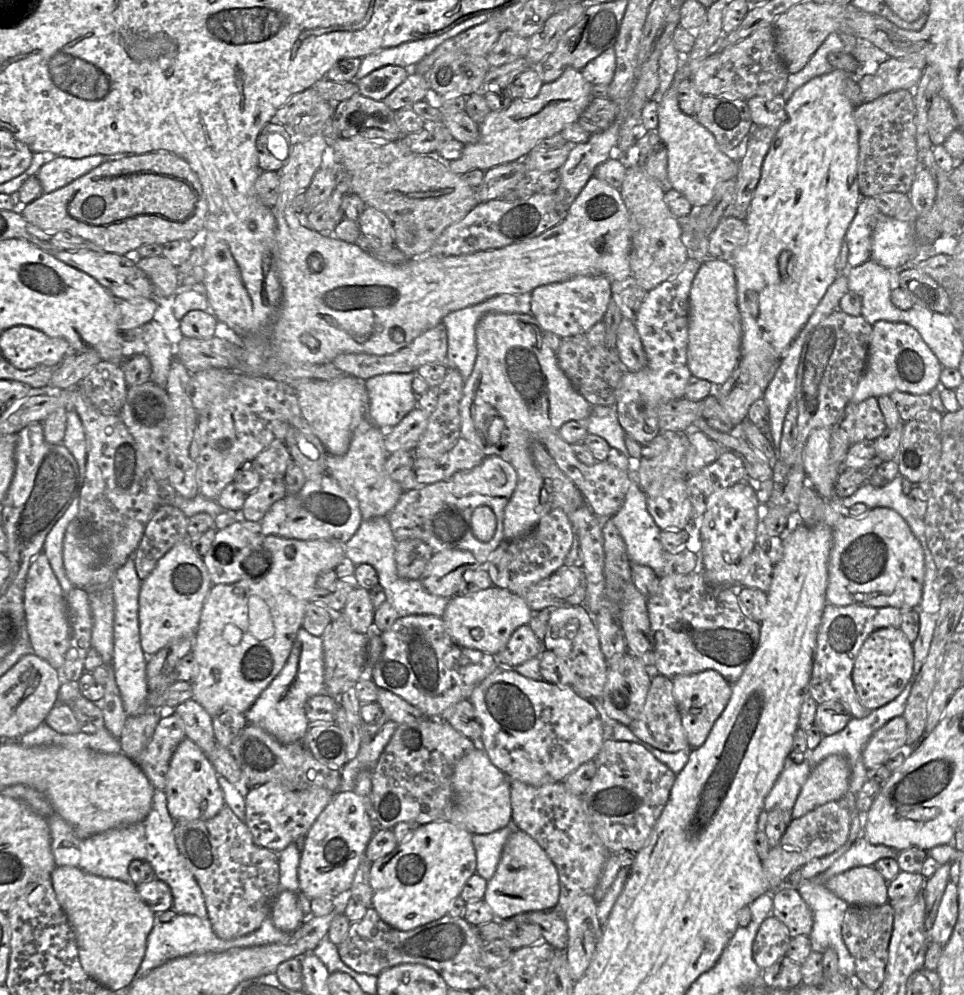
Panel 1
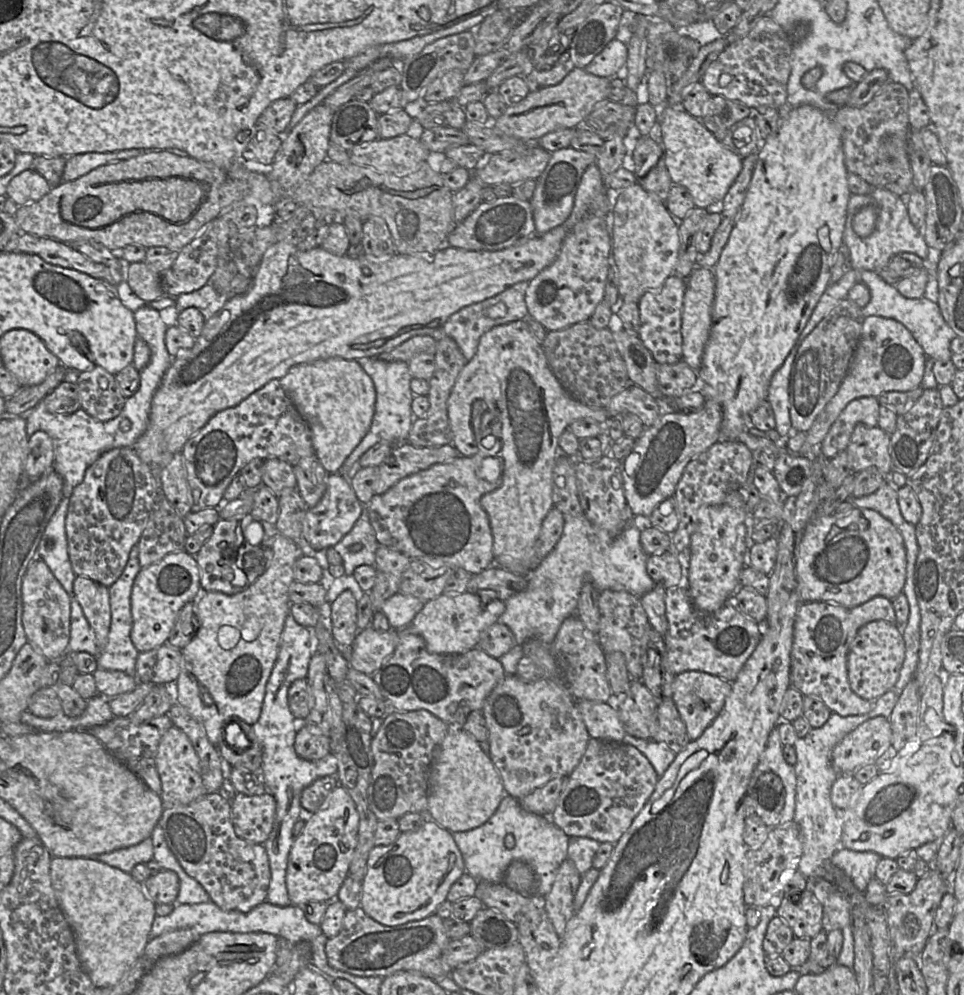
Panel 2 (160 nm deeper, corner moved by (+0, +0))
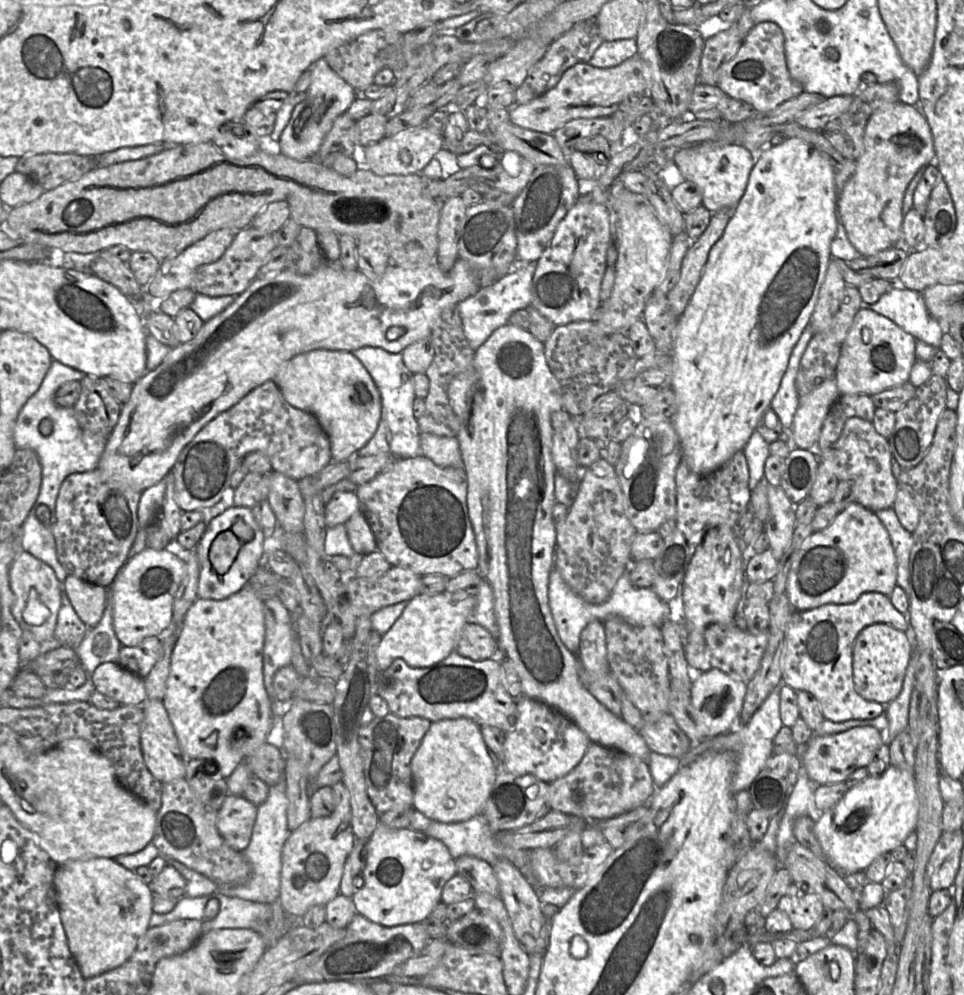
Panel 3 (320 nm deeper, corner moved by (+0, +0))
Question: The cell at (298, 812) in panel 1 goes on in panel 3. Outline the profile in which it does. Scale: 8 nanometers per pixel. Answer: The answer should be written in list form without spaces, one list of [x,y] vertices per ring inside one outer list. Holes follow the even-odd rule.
[[[228,794],[217,811],[217,830],[228,846],[242,852],[250,843],[256,816],[256,805],[243,796]]]

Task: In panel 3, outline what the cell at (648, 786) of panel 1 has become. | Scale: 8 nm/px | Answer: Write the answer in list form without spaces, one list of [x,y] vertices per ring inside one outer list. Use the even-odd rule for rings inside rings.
[[[591,741],[580,762],[568,774],[550,783],[550,807],[583,820],[606,820],[647,804],[655,791],[646,761]]]

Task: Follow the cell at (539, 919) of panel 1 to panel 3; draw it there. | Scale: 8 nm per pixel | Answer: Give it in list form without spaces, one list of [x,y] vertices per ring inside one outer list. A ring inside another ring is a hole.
[[[460,856],[455,865],[457,874],[471,884],[473,891],[500,896],[499,882],[489,863],[473,856]]]

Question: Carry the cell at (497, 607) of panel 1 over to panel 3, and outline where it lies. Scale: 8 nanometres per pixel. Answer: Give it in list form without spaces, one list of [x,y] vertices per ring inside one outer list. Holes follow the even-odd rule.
[[[442,592],[436,595],[418,594],[407,601],[402,614],[382,635],[376,649],[375,658],[378,669],[387,669],[396,658],[403,659],[414,668],[428,667],[446,658],[455,651],[465,624],[470,623],[476,604],[475,596],[451,595]]]

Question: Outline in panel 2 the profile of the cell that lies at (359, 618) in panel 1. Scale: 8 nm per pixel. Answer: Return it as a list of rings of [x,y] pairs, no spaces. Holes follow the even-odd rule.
[[[345,590],[330,605],[331,633],[339,651],[348,662],[349,648],[358,634],[357,602],[352,592]]]

